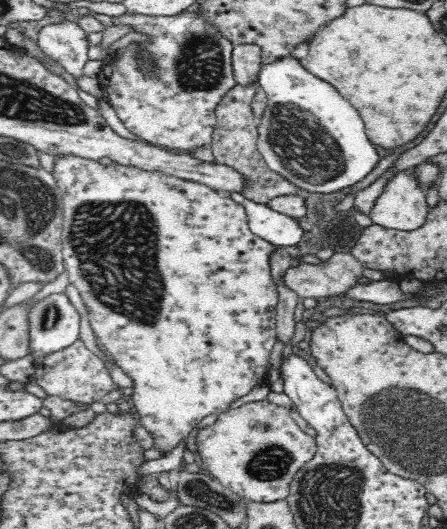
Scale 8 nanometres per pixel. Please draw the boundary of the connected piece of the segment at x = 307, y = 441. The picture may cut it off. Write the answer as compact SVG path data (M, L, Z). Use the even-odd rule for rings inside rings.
M268 399L223 411L215 422L198 428L195 446L215 480L253 502L286 500L295 474L317 450L316 438L302 430L289 410Z

